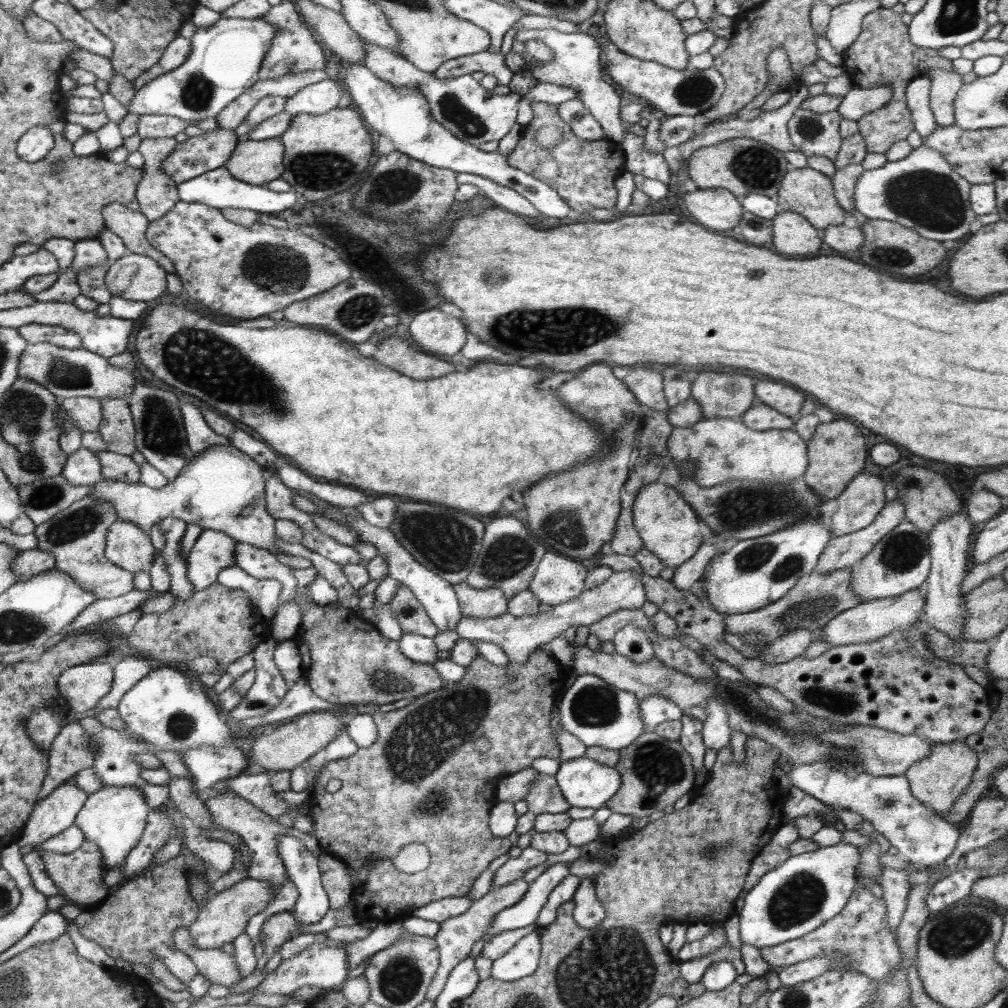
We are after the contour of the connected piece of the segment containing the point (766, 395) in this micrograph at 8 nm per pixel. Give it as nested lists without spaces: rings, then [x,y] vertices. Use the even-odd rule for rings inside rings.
[[[770,380],[756,382],[754,390],[757,402],[766,404],[790,418],[796,417],[805,402],[802,392],[798,392],[790,386],[784,386],[784,384],[770,382]]]

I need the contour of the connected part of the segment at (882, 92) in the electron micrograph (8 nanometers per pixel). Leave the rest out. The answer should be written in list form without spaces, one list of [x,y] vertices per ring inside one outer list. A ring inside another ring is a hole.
[[[876,85],[869,89],[854,86],[843,96],[836,111],[844,119],[860,120],[864,114],[888,104],[892,96],[890,85]]]

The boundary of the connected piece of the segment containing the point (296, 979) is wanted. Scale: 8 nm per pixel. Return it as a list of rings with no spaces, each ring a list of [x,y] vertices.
[[[318,942],[318,944],[304,948],[298,956],[282,961],[271,973],[266,973],[264,980],[254,989],[254,996],[260,996],[260,994],[289,996],[304,986],[318,987],[321,990],[335,990],[340,988],[348,978],[349,965],[344,946],[336,948],[336,946],[324,946],[324,942]]]

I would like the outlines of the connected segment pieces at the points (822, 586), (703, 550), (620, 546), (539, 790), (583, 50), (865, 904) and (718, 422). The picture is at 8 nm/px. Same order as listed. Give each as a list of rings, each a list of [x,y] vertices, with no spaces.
[[[838,568],[832,572],[826,572],[820,574],[816,570],[801,576],[796,584],[784,595],[781,599],[778,599],[772,604],[767,604],[765,607],[759,608],[756,611],[747,612],[744,614],[725,615],[724,626],[725,630],[730,634],[762,634],[766,638],[767,642],[774,642],[776,638],[780,638],[782,634],[786,632],[792,632],[792,630],[810,630],[813,632],[818,631],[831,618],[834,618],[839,612],[845,611],[847,608],[852,608],[860,603],[860,598],[854,594],[854,588],[852,588],[852,569],[851,568]]]
[[[704,541],[690,560],[686,560],[678,568],[674,568],[674,576],[670,581],[679,589],[690,590],[705,574],[708,563],[716,554],[717,551],[713,545]]]
[[[623,508],[620,510],[614,538],[610,542],[610,548],[616,554],[634,557],[634,554],[643,550],[643,543],[637,529],[633,524],[633,510]]]
[[[541,774],[531,785],[530,792],[526,792],[524,800],[528,803],[528,812],[534,815],[561,814],[567,812],[571,807],[570,803],[557,786],[555,776]]]
[[[554,28],[542,29],[520,29],[514,36],[514,40],[526,42],[530,39],[542,40],[552,48],[554,58],[552,63],[540,63],[536,61],[527,63],[531,68],[532,76],[540,82],[551,82],[558,86],[568,86],[574,88],[578,94],[577,97],[584,103],[584,106],[594,115],[598,123],[604,129],[604,138],[616,143],[624,139],[624,126],[620,120],[620,94],[616,92],[616,87],[610,85],[602,73],[602,48],[598,44],[599,40],[589,33],[569,33],[556,30]]]
[[[856,888],[850,895],[845,907],[830,920],[805,934],[802,938],[786,941],[778,946],[760,948],[762,959],[773,969],[780,970],[784,967],[826,955],[832,959],[832,965],[836,968],[838,958],[836,954],[848,955],[850,966],[846,968],[850,972],[862,973],[876,982],[886,982],[894,972],[900,968],[900,950],[888,926],[886,904],[880,893],[872,894],[864,888]]]
[[[702,418],[689,427],[674,427],[667,440],[667,454],[680,475],[686,467],[694,467],[694,479],[702,487],[714,487],[736,479],[760,481],[760,484],[766,481],[786,483],[801,477],[809,463],[807,441],[792,428],[759,431],[746,427],[741,418]]]

